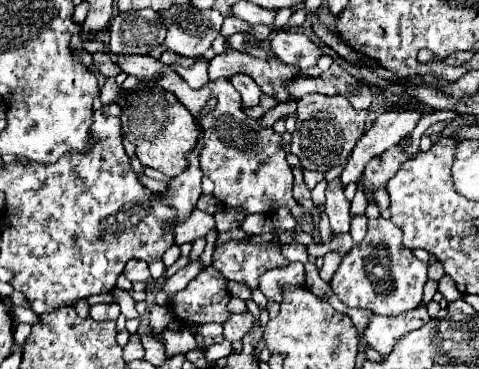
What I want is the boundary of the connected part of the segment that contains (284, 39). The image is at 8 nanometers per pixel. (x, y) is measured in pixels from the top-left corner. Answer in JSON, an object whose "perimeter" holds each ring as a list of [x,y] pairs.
{"perimeter":[[[285,29],[271,35],[271,49],[283,63],[291,63],[301,69],[313,67],[321,55],[321,49],[305,33]]]}

